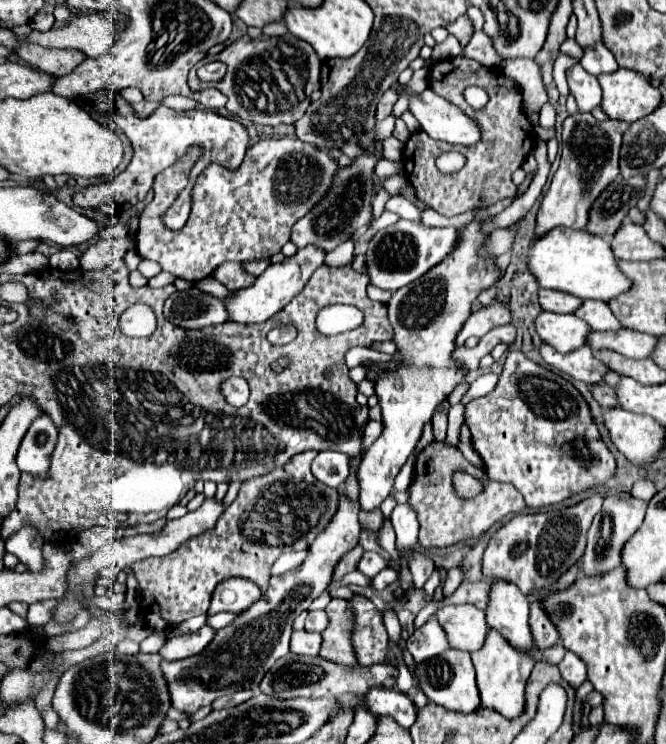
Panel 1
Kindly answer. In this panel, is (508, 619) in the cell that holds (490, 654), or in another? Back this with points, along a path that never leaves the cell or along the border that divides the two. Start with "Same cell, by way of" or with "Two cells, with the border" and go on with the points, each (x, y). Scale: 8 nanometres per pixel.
Two cells, with the border (491, 629), (497, 630), (502, 634), (513, 647), (516, 647), (516, 650), (525, 652), (527, 655), (537, 659)

